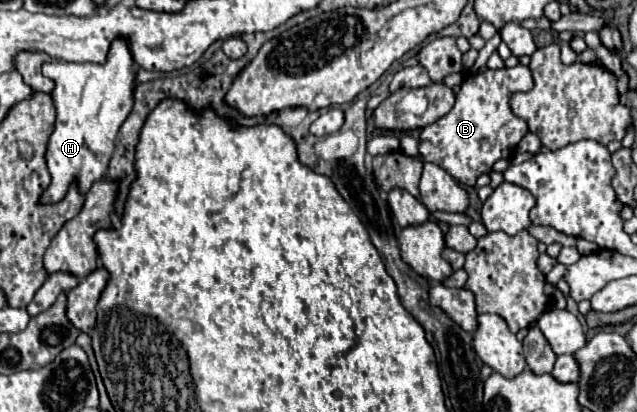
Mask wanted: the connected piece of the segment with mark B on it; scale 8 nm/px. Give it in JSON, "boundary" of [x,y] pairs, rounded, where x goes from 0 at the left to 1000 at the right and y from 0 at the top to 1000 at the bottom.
{"boundary":[[[813,155],[810,165],[788,165],[788,170],[763,170],[754,180],[735,180],[722,209],[722,223],[716,228],[716,252],[713,262],[694,282],[691,291],[684,291],[681,301],[662,311],[659,320],[659,379],[669,393],[688,398],[691,408],[697,408],[713,437],[719,437],[722,447],[735,447],[744,451],[747,432],[754,422],[763,422],[772,398],[785,383],[801,383],[810,369],[810,350],[819,340],[819,330],[829,320],[829,306],[819,286],[813,286],[804,267],[801,267],[801,233],[807,223],[826,223],[838,209],[835,184],[832,184],[832,165]]]}

